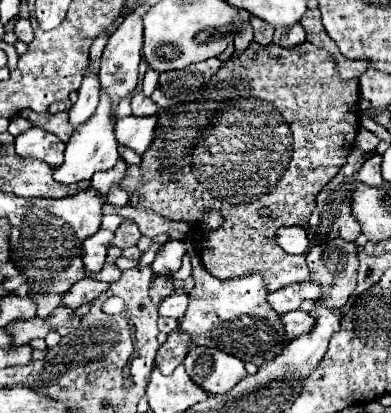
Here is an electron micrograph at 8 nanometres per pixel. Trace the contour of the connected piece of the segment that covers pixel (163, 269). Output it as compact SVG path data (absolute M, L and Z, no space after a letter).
M171 239L171 241L163 247L163 251L157 253L157 257L155 257L153 265L151 265L153 273L155 273L155 275L167 275L167 277L171 277L173 273L179 271L179 267L181 267L181 257L183 257L183 255L185 255L185 243Z

